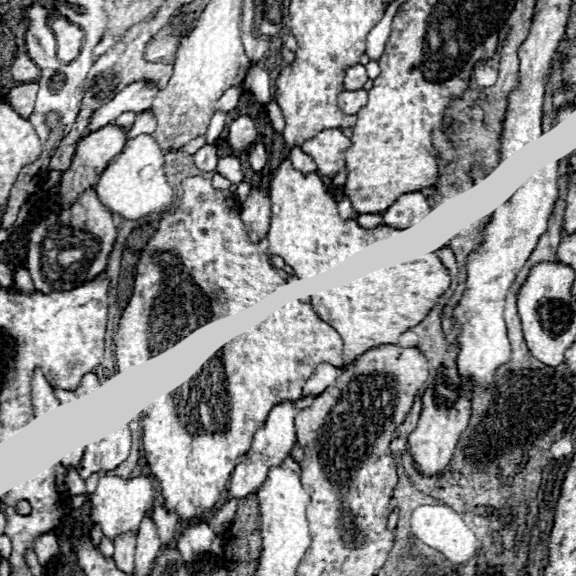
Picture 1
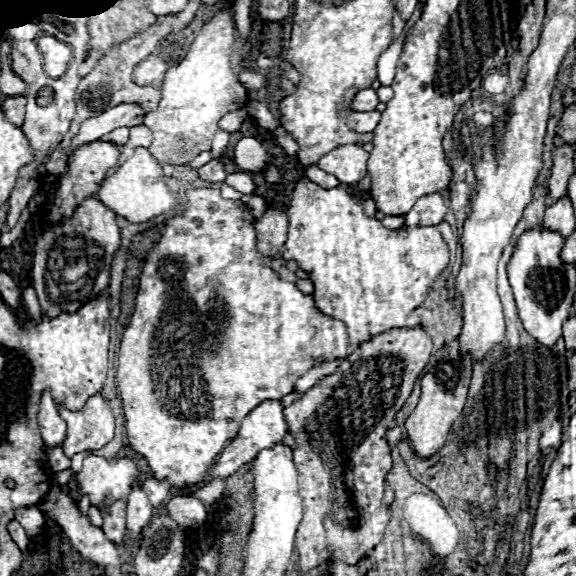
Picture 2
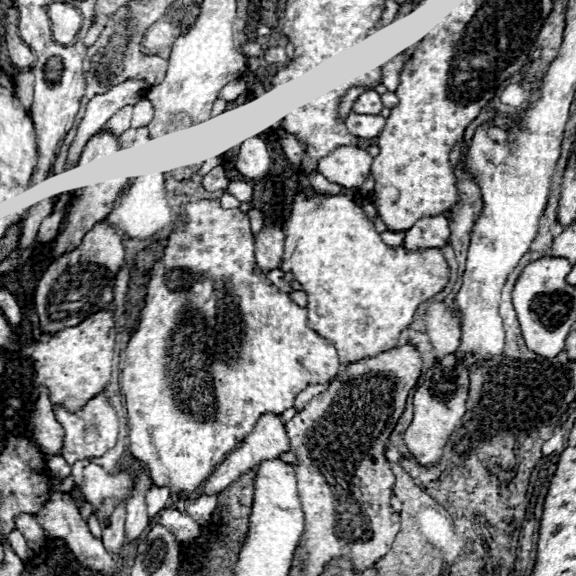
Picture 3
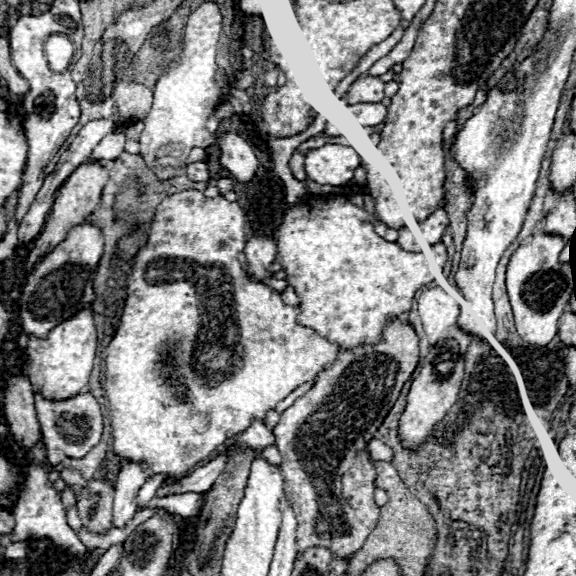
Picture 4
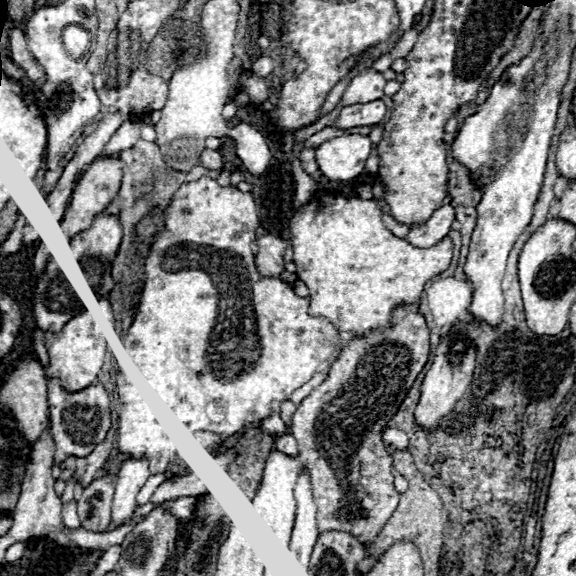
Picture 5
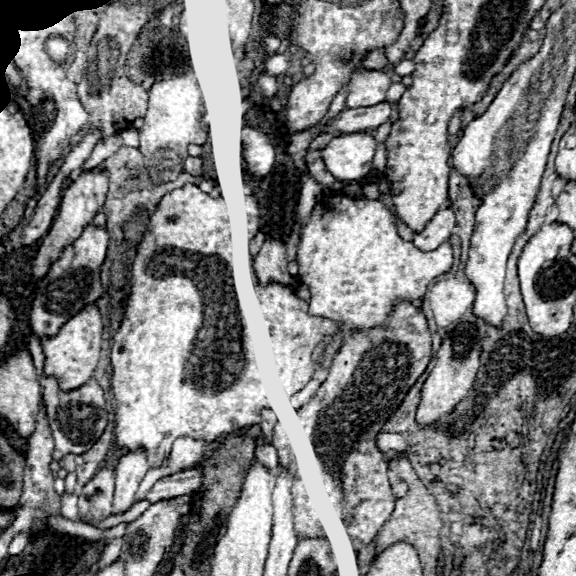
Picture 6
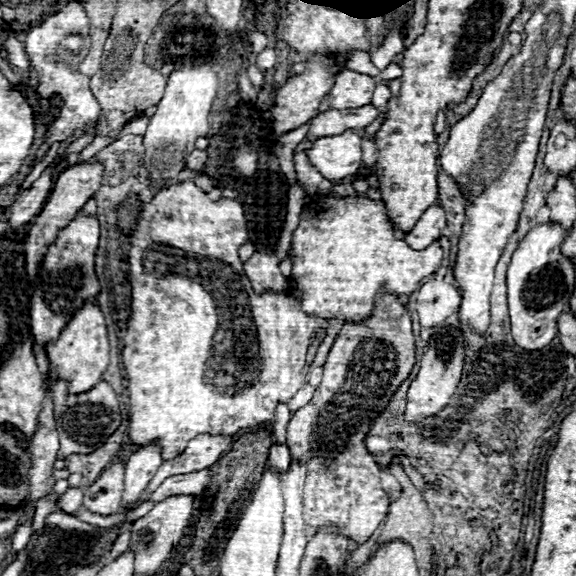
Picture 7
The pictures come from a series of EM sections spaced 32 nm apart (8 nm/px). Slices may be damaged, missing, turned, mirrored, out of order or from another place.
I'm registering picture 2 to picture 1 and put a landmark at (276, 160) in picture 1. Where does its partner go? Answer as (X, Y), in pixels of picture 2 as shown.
(292, 174)

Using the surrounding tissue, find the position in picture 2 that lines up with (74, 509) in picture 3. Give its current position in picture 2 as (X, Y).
(72, 498)

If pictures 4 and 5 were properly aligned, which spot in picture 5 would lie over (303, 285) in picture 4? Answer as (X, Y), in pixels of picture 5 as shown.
(314, 278)

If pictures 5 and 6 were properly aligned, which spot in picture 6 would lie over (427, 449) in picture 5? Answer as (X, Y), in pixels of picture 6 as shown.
(427, 453)

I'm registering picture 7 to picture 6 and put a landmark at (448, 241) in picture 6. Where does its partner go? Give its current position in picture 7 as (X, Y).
(439, 241)

